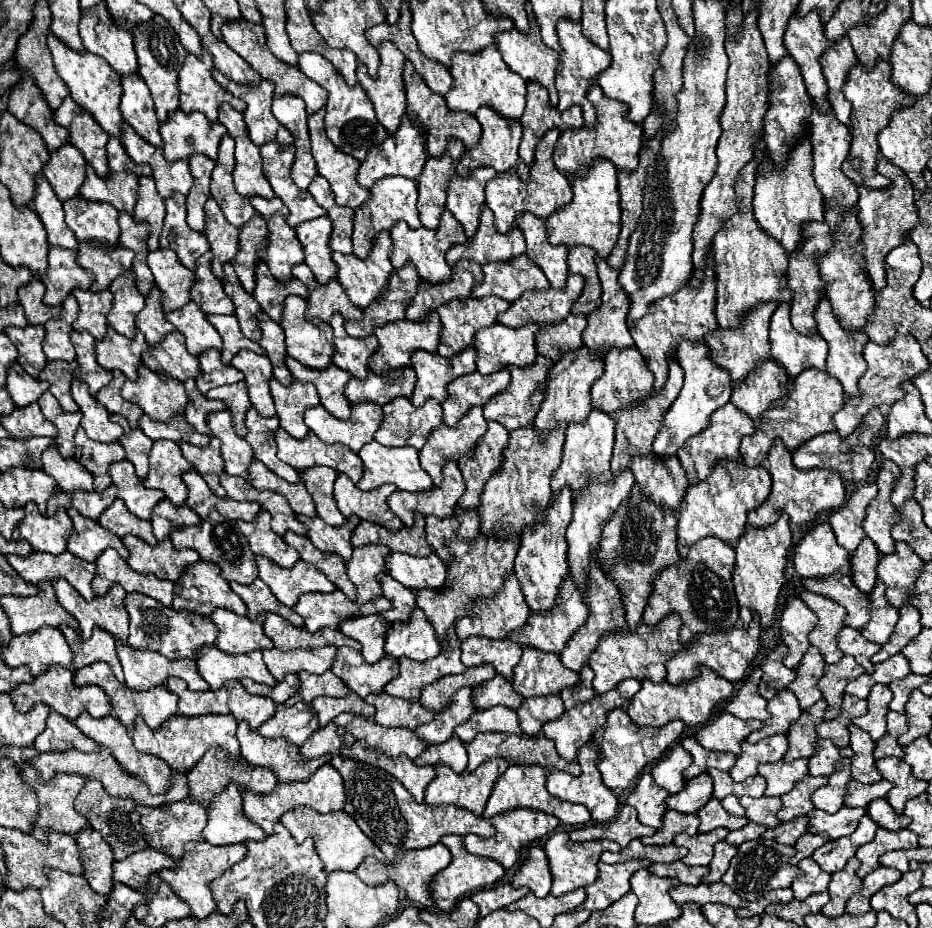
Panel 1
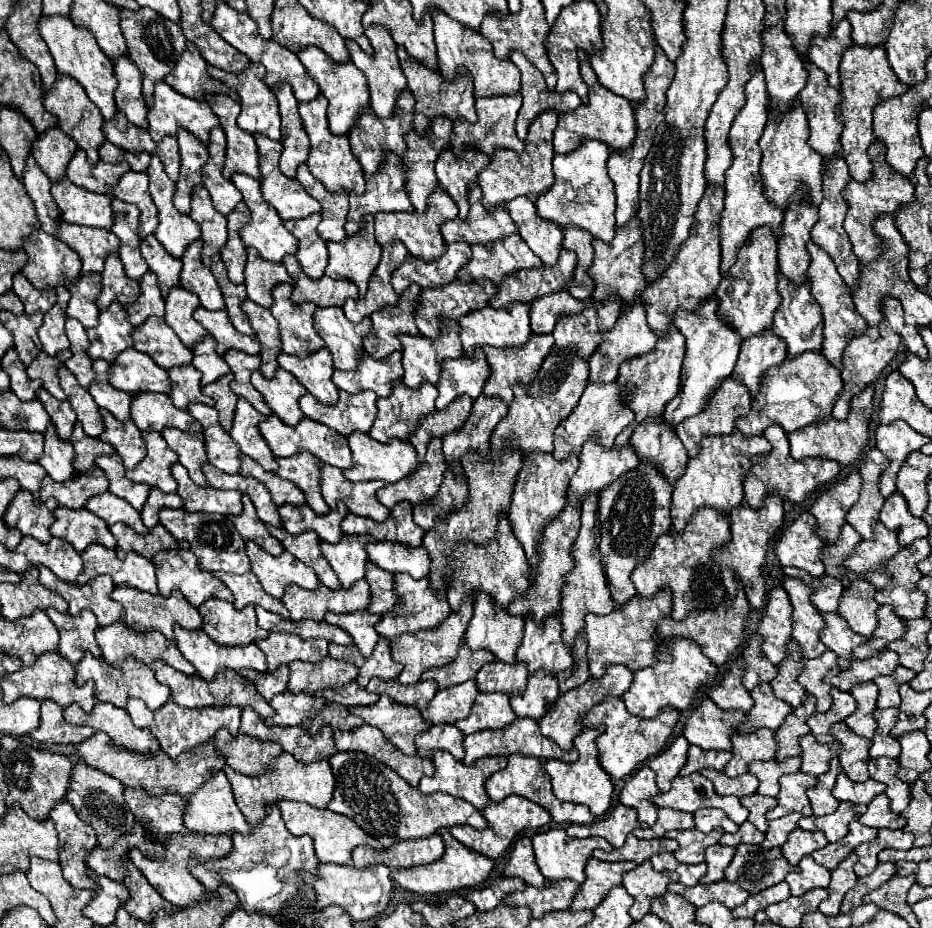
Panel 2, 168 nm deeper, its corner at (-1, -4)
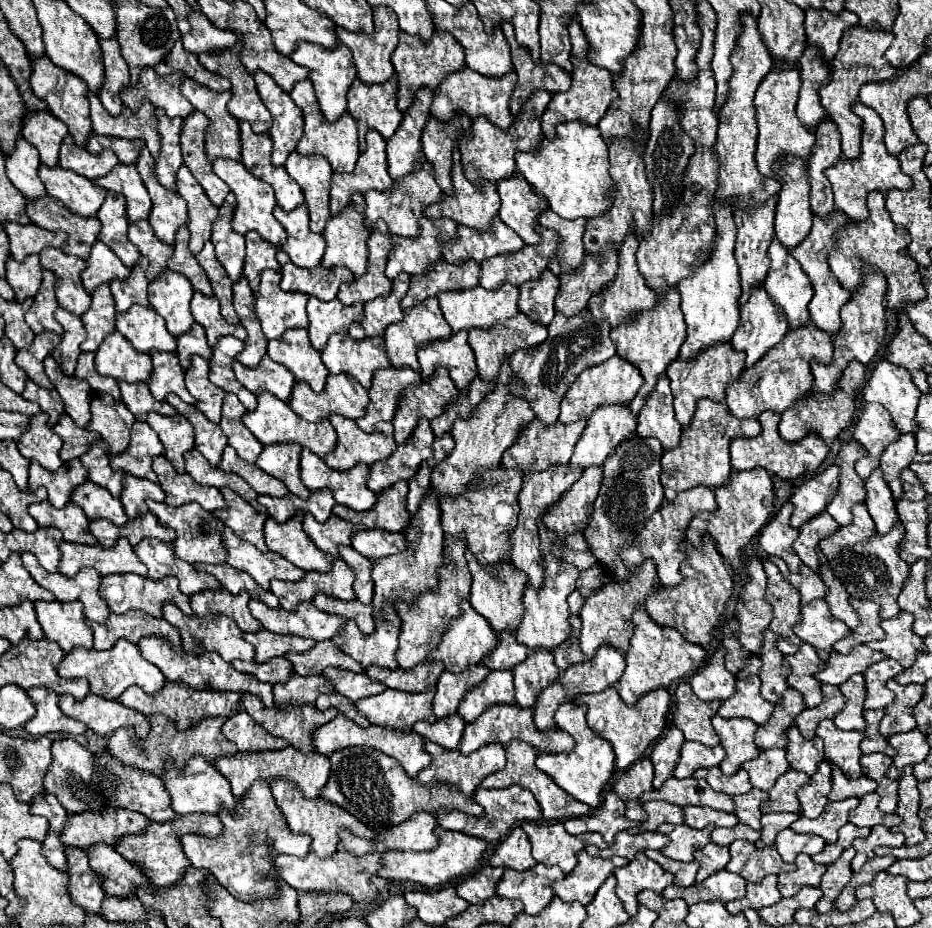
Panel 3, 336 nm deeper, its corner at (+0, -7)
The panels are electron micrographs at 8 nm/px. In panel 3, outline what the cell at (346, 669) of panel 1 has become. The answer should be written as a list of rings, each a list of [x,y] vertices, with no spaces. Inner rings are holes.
[[[386,602],[382,608],[384,618],[376,620],[376,630],[372,634],[362,634],[354,620],[348,620],[344,628],[332,638],[332,642],[354,660],[362,662],[362,666],[382,666],[382,668],[398,668],[396,650],[398,650],[398,634],[402,620],[392,602]]]

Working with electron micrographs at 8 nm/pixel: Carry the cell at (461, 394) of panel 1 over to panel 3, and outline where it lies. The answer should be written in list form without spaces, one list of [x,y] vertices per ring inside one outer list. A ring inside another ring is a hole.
[[[460,330],[460,332],[452,332],[450,338],[442,338],[422,346],[418,350],[422,378],[430,378],[438,366],[446,366],[458,390],[470,386],[472,378],[478,374],[478,368],[474,362],[474,352],[470,350],[466,338],[468,332]]]

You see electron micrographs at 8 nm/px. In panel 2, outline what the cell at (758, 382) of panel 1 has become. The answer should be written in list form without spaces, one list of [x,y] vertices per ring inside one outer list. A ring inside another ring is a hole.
[[[767,331],[767,335],[759,335],[755,339],[747,339],[747,343],[741,343],[739,363],[735,365],[733,379],[743,383],[749,389],[751,399],[759,395],[761,389],[761,377],[775,365],[781,365],[787,359],[787,349],[783,347],[783,341]]]

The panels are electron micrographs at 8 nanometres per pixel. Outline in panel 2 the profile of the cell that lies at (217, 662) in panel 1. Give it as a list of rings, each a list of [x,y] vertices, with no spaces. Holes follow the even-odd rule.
[[[177,631],[177,647],[183,657],[195,665],[197,675],[205,681],[213,681],[219,669],[255,669],[259,673],[267,671],[265,655],[255,643],[247,647],[219,647],[211,643],[203,631]]]

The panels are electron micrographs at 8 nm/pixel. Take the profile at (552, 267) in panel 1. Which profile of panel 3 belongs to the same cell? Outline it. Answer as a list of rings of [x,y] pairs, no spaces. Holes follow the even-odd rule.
[[[512,174],[496,184],[500,194],[498,218],[510,226],[526,244],[538,244],[540,236],[534,226],[538,224],[538,214],[546,208],[546,198],[540,198],[536,190],[522,178],[522,174]]]

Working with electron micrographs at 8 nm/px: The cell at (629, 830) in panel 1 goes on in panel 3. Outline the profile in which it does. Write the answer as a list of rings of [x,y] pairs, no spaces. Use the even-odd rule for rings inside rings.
[[[612,790],[604,794],[604,804],[594,808],[586,818],[564,820],[564,828],[570,834],[600,832],[608,844],[614,842],[616,832],[622,832],[622,830],[628,830],[634,826],[636,826],[636,822],[628,820],[624,814],[624,802]]]

